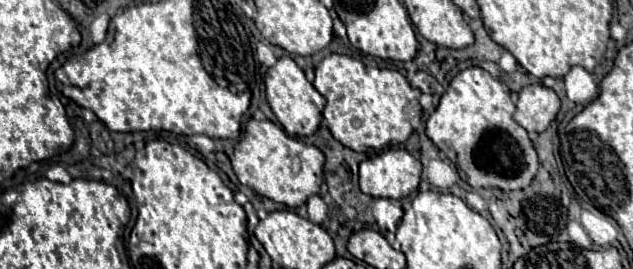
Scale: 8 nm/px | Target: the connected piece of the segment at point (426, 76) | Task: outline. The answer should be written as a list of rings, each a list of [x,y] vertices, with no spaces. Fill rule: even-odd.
[[[418,71],[410,83],[412,83],[414,87],[418,87],[422,93],[432,93],[432,83],[434,83],[434,77],[432,77],[430,73]]]

